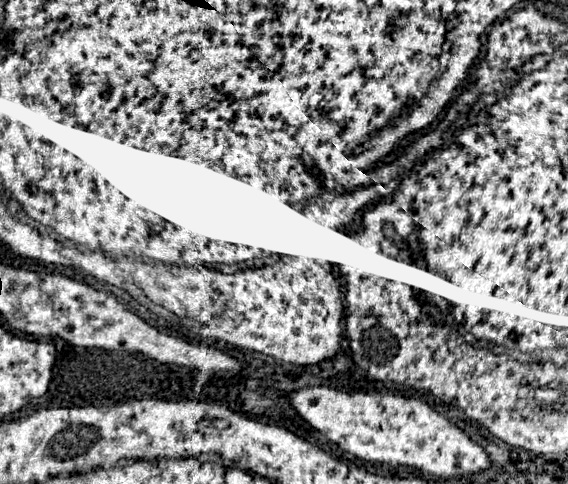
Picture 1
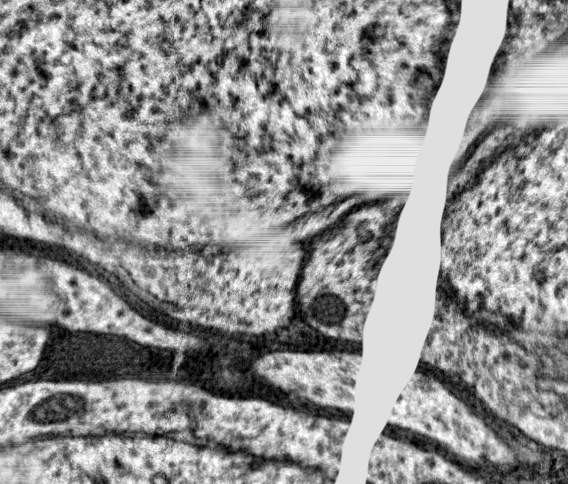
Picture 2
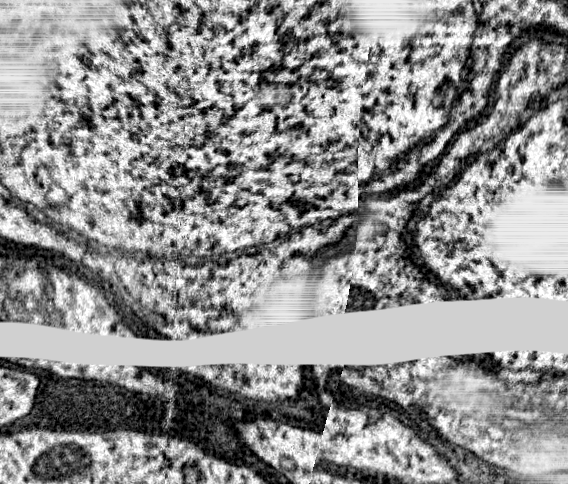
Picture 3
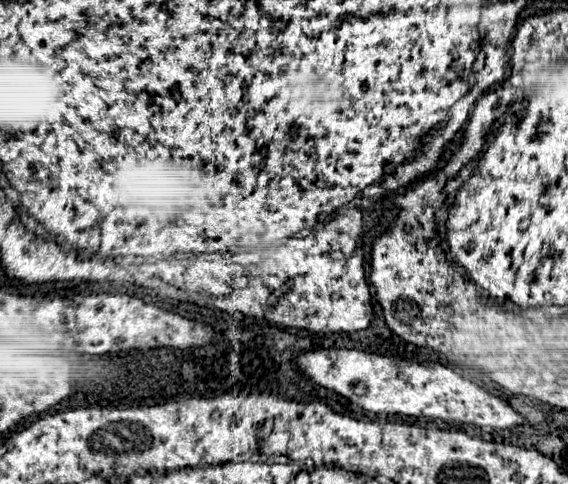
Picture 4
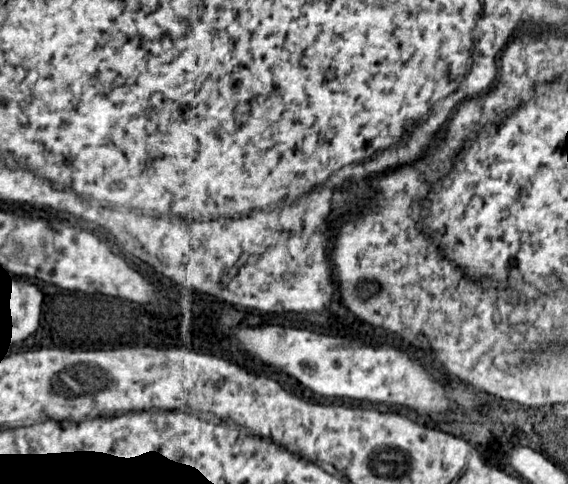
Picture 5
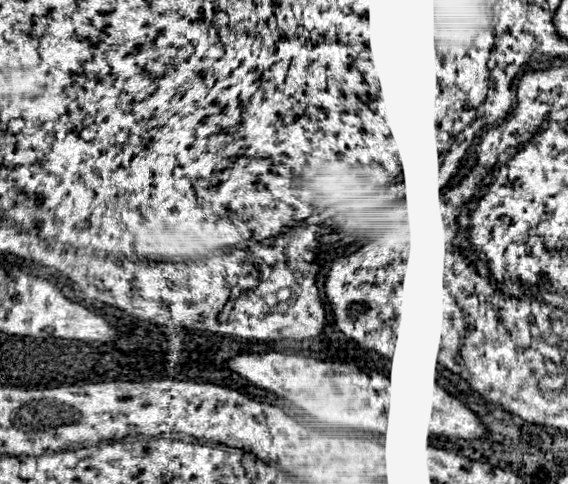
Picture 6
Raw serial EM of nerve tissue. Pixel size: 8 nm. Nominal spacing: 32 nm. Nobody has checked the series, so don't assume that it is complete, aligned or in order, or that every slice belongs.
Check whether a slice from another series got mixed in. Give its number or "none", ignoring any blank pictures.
none

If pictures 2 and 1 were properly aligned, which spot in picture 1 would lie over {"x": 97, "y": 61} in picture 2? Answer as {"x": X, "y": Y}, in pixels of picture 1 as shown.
{"x": 128, "y": 69}

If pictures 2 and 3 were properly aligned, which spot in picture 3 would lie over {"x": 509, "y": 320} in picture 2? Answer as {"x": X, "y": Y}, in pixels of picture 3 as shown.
{"x": 498, "y": 363}

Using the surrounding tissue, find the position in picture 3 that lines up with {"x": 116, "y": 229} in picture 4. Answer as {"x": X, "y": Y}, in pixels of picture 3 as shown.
{"x": 82, "y": 213}

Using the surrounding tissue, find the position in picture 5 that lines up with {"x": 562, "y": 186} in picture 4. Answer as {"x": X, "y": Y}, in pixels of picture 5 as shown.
{"x": 537, "y": 187}

